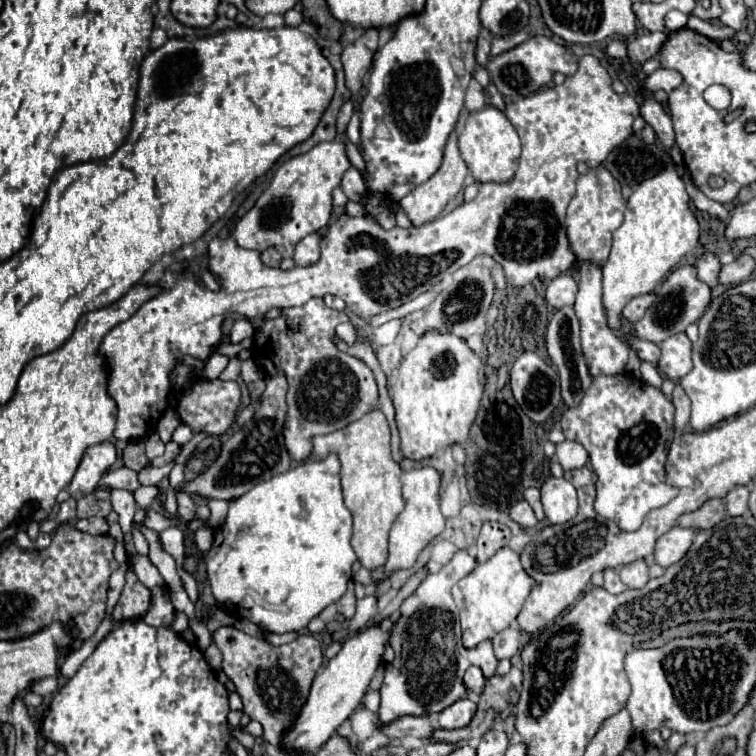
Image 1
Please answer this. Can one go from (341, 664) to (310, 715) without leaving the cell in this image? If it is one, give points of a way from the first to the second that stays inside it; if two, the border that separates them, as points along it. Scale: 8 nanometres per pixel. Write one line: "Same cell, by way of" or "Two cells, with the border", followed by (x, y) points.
Same cell, by way of (330, 693)

